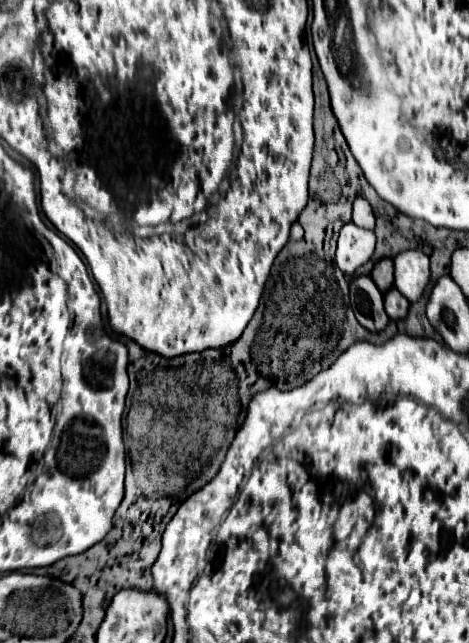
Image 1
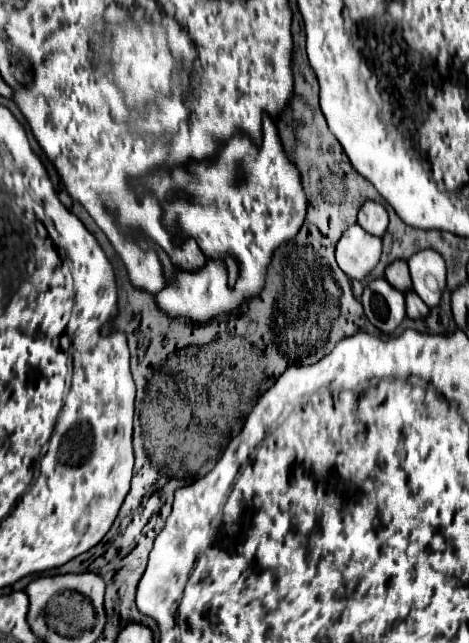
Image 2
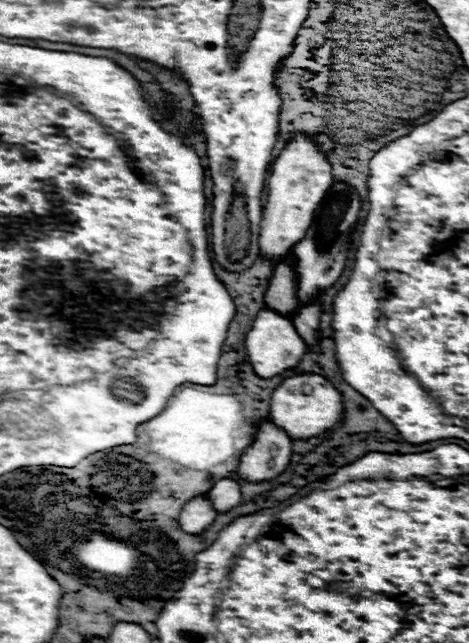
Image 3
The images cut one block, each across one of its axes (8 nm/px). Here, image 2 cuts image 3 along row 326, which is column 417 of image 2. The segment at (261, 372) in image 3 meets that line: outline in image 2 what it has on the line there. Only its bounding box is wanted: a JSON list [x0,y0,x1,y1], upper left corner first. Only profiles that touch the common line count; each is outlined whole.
[410,250,446,308]

